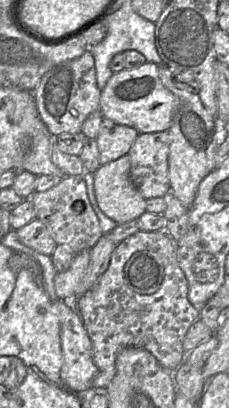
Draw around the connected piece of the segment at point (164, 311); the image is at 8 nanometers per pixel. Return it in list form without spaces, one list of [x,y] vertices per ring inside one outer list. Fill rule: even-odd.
[[[139,230],[117,244],[106,271],[94,286],[75,299],[75,308],[92,343],[93,362],[97,368],[92,388],[108,386],[116,372],[116,357],[126,347],[150,352],[162,367],[171,372],[186,358],[183,340],[190,326],[200,317],[200,311],[188,300],[188,282],[179,266],[177,249],[177,241],[166,230]],[[136,251],[158,256],[164,266],[163,282],[154,294],[136,293],[125,283],[124,266]]]

